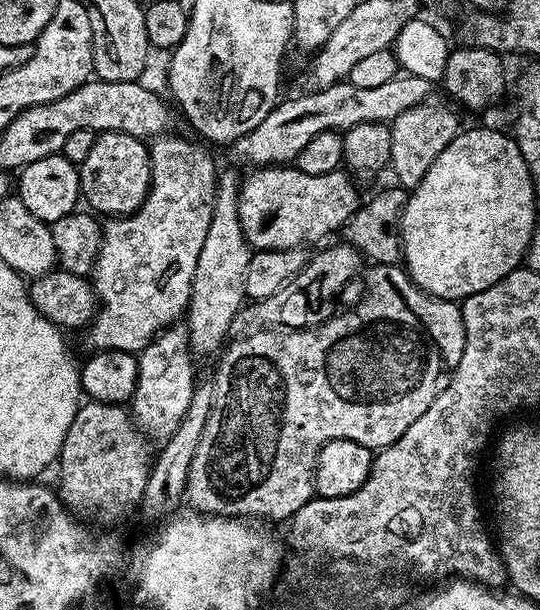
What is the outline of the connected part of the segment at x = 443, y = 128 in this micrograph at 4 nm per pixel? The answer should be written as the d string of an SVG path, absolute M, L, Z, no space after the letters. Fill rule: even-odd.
M424 102L405 110L393 121L391 125L391 137L393 146L391 147L391 158L389 161L390 171L395 171L398 187L412 189L419 185L421 178L425 178L425 170L437 162L437 154L453 142L461 131L459 116L451 108L446 108L443 104L431 104Z

